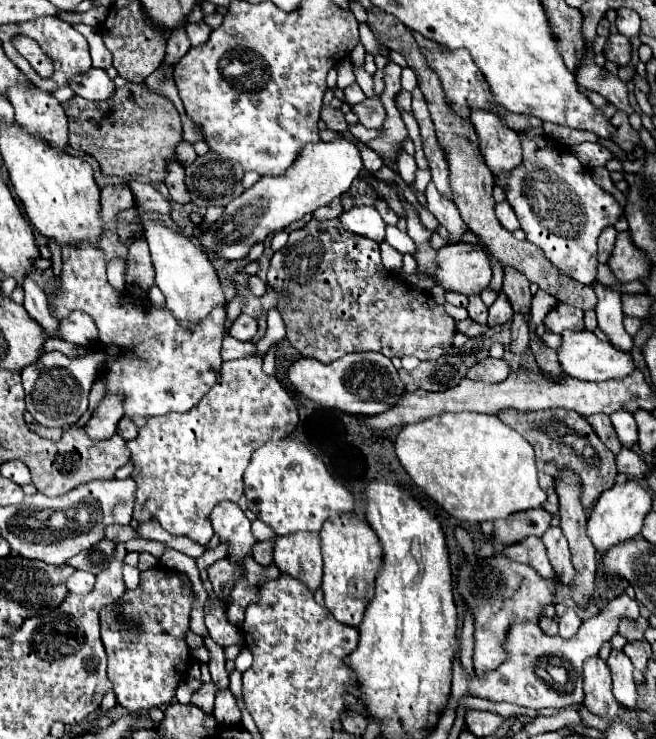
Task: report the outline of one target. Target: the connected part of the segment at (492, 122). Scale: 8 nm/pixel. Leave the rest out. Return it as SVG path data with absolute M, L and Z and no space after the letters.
M482 110L472 112L470 120L478 134L480 154L484 156L484 164L490 168L494 180L520 166L522 146L514 130L510 130L498 116Z

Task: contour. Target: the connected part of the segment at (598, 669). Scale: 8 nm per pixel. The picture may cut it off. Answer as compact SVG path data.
M594 656L584 664L584 706L594 716L604 716L614 720L618 716L620 704L612 696L610 672L604 660Z

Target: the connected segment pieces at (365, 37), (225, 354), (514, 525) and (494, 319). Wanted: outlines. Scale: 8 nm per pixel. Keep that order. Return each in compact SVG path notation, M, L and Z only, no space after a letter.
M360 24L360 42L364 44L364 48L366 48L366 52L370 52L370 54L378 54L378 40L376 40L376 36L372 34L372 30L368 28L368 24Z
M226 336L222 342L222 360L232 360L232 358L246 358L246 356L256 356L256 346L254 342L240 342L232 336Z
M544 508L516 512L504 520L494 522L494 540L506 546L524 540L530 534L542 536L542 532L546 532L546 528L550 526L550 520L552 514L546 512Z
M504 292L498 294L496 302L488 308L488 324L490 326L498 326L498 324L506 324L512 318L512 306L508 304L508 298Z

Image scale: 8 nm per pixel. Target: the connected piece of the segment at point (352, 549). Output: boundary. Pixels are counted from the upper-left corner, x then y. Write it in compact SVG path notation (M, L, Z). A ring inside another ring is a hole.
M350 516L350 518L324 524L324 528L320 530L320 546L322 546L322 560L324 560L322 592L324 592L326 608L342 624L358 628L362 622L362 614L374 596L376 576L382 568L380 540L372 532L368 522Z

